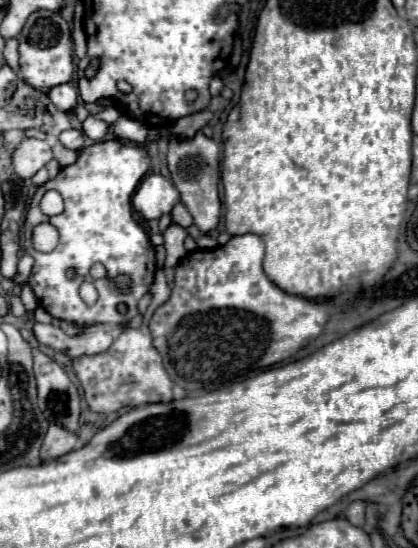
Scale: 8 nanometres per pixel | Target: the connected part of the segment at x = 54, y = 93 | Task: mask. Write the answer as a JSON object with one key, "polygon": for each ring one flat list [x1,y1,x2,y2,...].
{"polygon":[[64,83,64,85,56,85,48,91,48,97,52,99,52,103,56,107,60,107,60,111,72,111,78,105,78,91,72,83]]}

